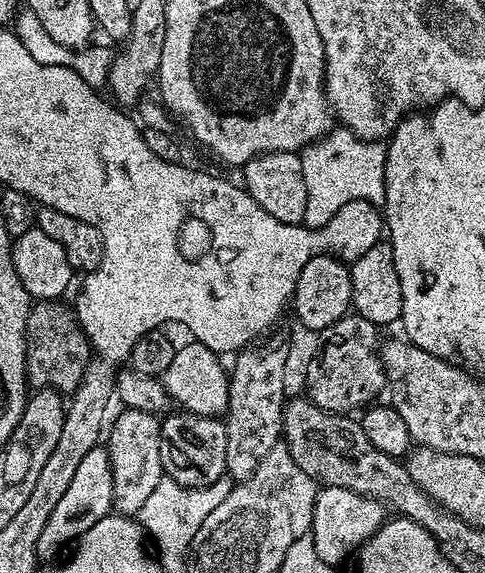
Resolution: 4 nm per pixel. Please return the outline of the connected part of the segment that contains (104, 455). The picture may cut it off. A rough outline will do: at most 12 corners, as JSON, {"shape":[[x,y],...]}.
{"shape":[[110,453],[84,454],[36,545],[54,556],[113,506]]}

